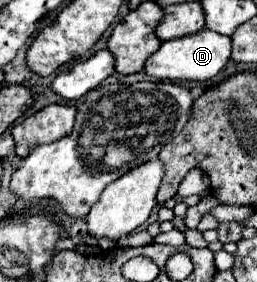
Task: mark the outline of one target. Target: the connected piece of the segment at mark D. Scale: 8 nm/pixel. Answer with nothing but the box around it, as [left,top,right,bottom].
[144,28,232,82]

